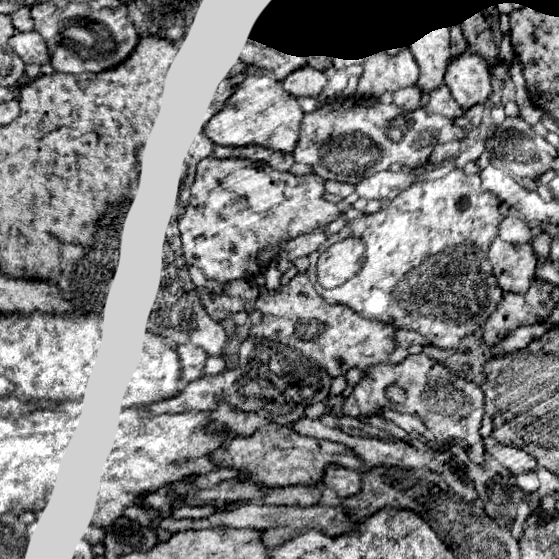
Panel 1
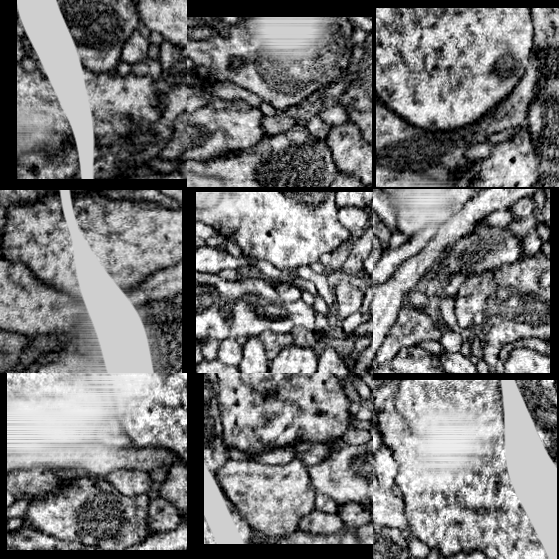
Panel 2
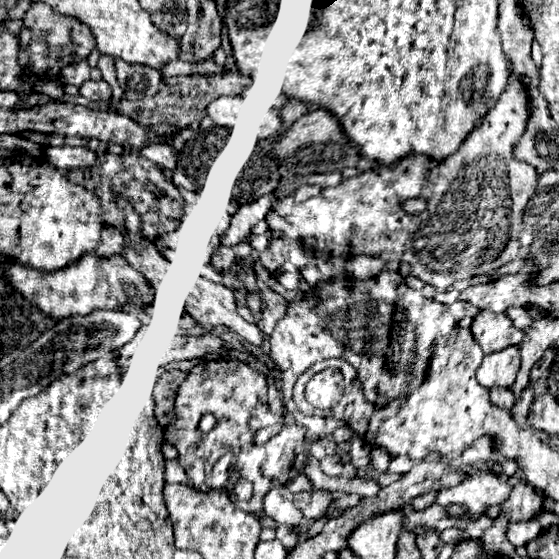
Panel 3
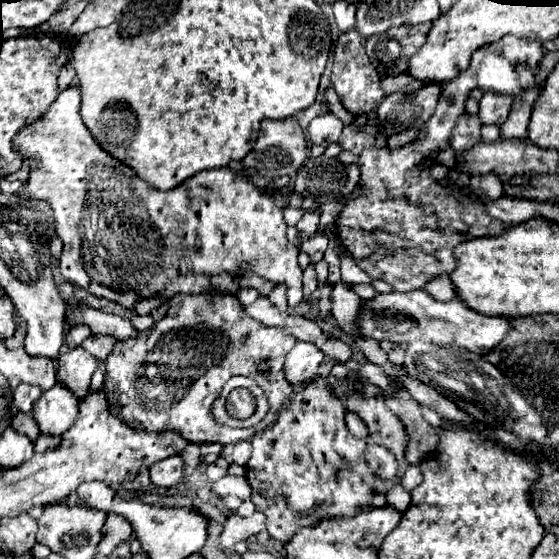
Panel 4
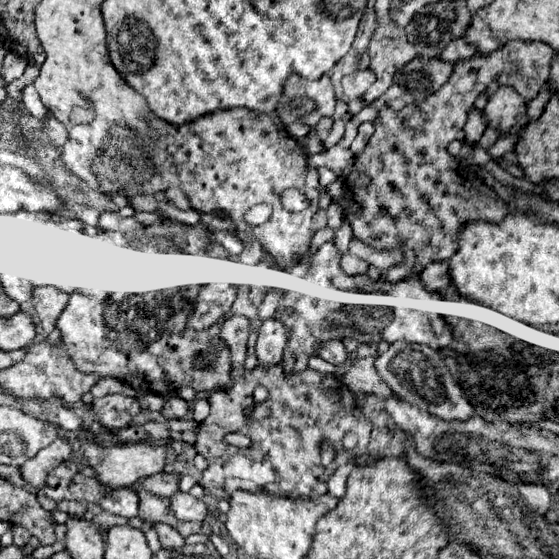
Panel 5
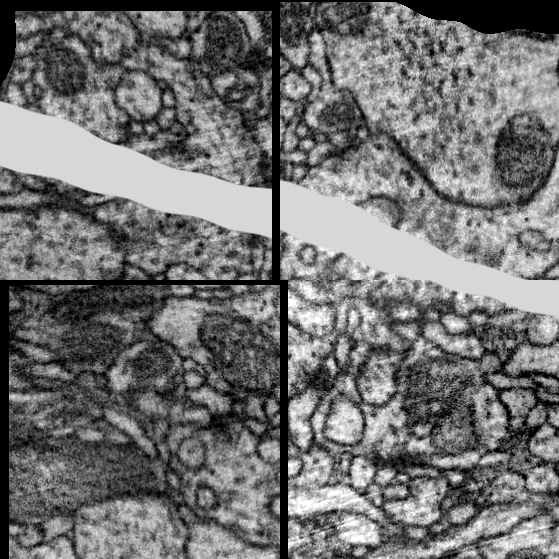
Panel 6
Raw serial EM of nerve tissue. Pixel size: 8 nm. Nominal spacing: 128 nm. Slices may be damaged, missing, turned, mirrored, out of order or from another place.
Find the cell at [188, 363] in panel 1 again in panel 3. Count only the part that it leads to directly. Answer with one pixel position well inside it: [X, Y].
[112, 242]

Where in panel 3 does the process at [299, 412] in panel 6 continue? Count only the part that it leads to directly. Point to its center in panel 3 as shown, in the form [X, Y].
[210, 302]

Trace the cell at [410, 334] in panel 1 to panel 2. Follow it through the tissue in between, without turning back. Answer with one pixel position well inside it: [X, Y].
[274, 125]

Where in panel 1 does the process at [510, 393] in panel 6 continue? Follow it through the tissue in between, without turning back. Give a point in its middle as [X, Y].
[536, 304]

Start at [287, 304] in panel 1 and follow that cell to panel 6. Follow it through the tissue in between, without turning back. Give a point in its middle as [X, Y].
[444, 417]

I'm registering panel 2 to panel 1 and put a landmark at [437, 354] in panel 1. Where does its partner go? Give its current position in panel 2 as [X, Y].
[287, 105]

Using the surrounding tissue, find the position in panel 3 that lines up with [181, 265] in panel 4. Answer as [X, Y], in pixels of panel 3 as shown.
[395, 253]

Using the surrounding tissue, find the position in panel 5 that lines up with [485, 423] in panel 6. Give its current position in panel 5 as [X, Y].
[75, 334]

